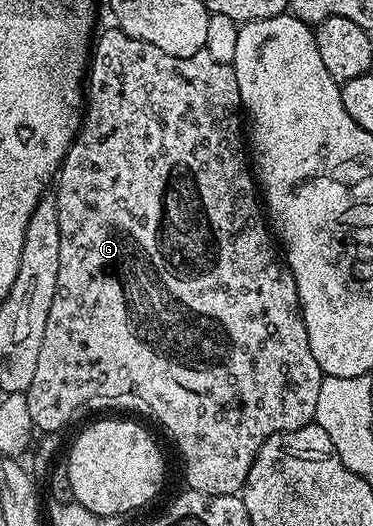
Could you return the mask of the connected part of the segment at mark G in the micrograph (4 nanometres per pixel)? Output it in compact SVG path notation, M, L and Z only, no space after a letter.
M111 27L104 34L95 38L90 50L90 64L86 74L86 104L82 109L80 128L76 131L76 137L72 145L66 151L64 163L60 166L60 172L54 181L54 196L58 207L58 287L54 291L54 303L50 303L50 315L46 315L46 335L42 339L42 351L38 351L38 371L34 386L34 425L41 434L60 433L63 425L75 415L79 409L87 405L109 405L112 409L125 409L125 414L139 415L141 418L153 417L162 428L168 432L170 440L176 444L180 452L180 461L184 464L184 485L187 488L205 493L206 495L236 495L241 492L250 475L250 467L266 439L270 439L276 433L289 433L298 431L303 425L313 424L318 407L318 387L324 382L324 372L318 367L318 359L314 359L314 351L310 351L310 339L306 335L306 323L300 314L300 300L294 283L294 275L288 270L288 266L270 232L270 226L266 220L265 210L262 208L261 198L258 196L258 186L253 170L250 168L250 153L246 148L246 133L242 128L242 106L240 92L238 91L238 79L231 64L227 60L219 61L211 57L208 51L192 55L190 58L174 58L168 55L152 43L143 42L142 39L131 38L117 27Z

